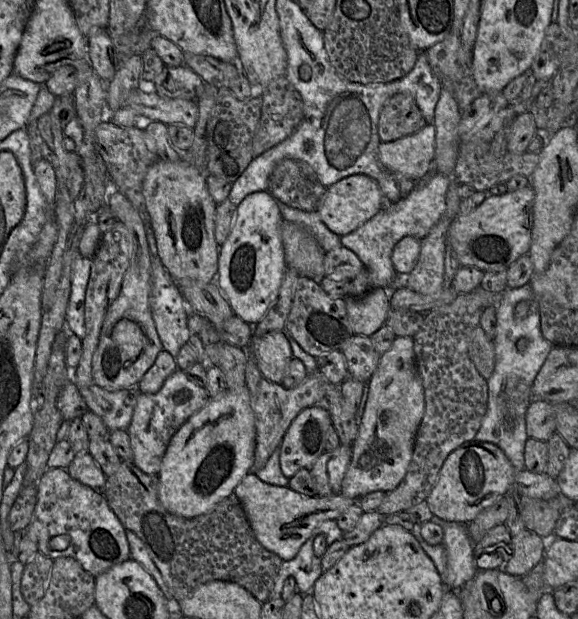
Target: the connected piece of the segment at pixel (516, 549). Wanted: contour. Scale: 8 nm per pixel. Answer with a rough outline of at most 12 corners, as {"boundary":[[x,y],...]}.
{"boundary":[[525,529],[504,565],[522,577],[544,560],[548,540]]}

